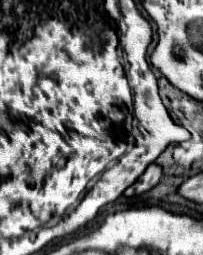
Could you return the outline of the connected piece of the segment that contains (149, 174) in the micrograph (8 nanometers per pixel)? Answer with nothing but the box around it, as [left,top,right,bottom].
[124,164,162,196]

